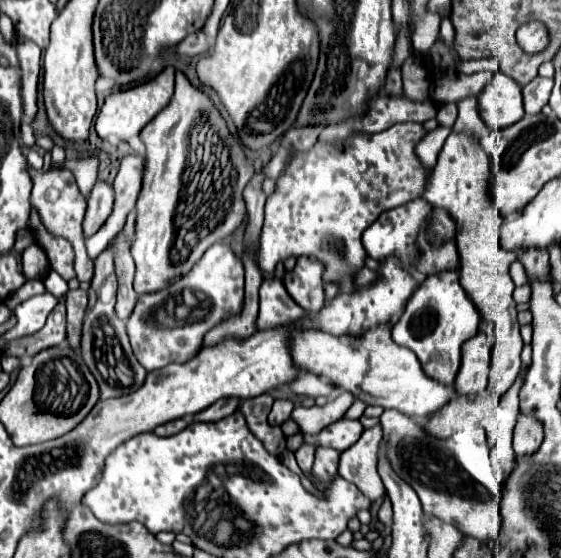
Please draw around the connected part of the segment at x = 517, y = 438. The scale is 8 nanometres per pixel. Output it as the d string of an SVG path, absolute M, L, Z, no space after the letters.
M521 415L517 419L517 427L513 433L513 449L517 457L523 455L533 455L539 445L543 441L543 431L541 431L541 423L537 423L535 419L529 419L529 415Z

